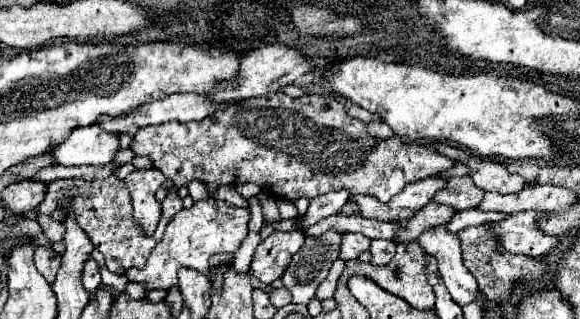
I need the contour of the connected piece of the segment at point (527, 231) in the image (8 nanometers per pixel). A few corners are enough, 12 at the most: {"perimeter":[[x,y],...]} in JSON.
{"perimeter":[[514,213],[490,231],[502,249],[548,255],[558,237],[538,221],[548,213]]}

